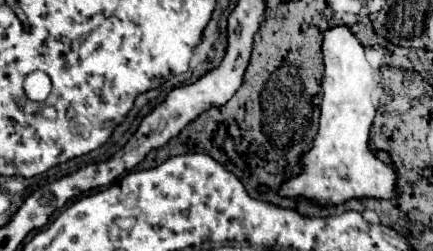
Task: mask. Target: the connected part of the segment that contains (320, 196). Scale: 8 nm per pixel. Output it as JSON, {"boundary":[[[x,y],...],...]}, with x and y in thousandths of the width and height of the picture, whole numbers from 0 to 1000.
{"boundary":[[[794,100],[774,104],[748,127],[744,215],[751,287],[746,287],[746,327],[741,327],[746,406],[741,406],[741,446],[737,446],[737,526],[723,550],[718,590],[695,622],[695,685],[677,709],[663,709],[644,741],[644,757],[640,757],[644,781],[704,789],[737,821],[783,821],[815,789],[885,789],[885,797],[917,789],[921,757],[917,757],[912,677],[903,661],[885,653],[880,637],[871,637],[852,598],[852,510],[871,454],[871,430],[861,406],[861,367],[880,343],[880,311],[875,319],[866,311],[866,303],[875,303],[875,279],[866,279],[852,255],[834,167]]]}

